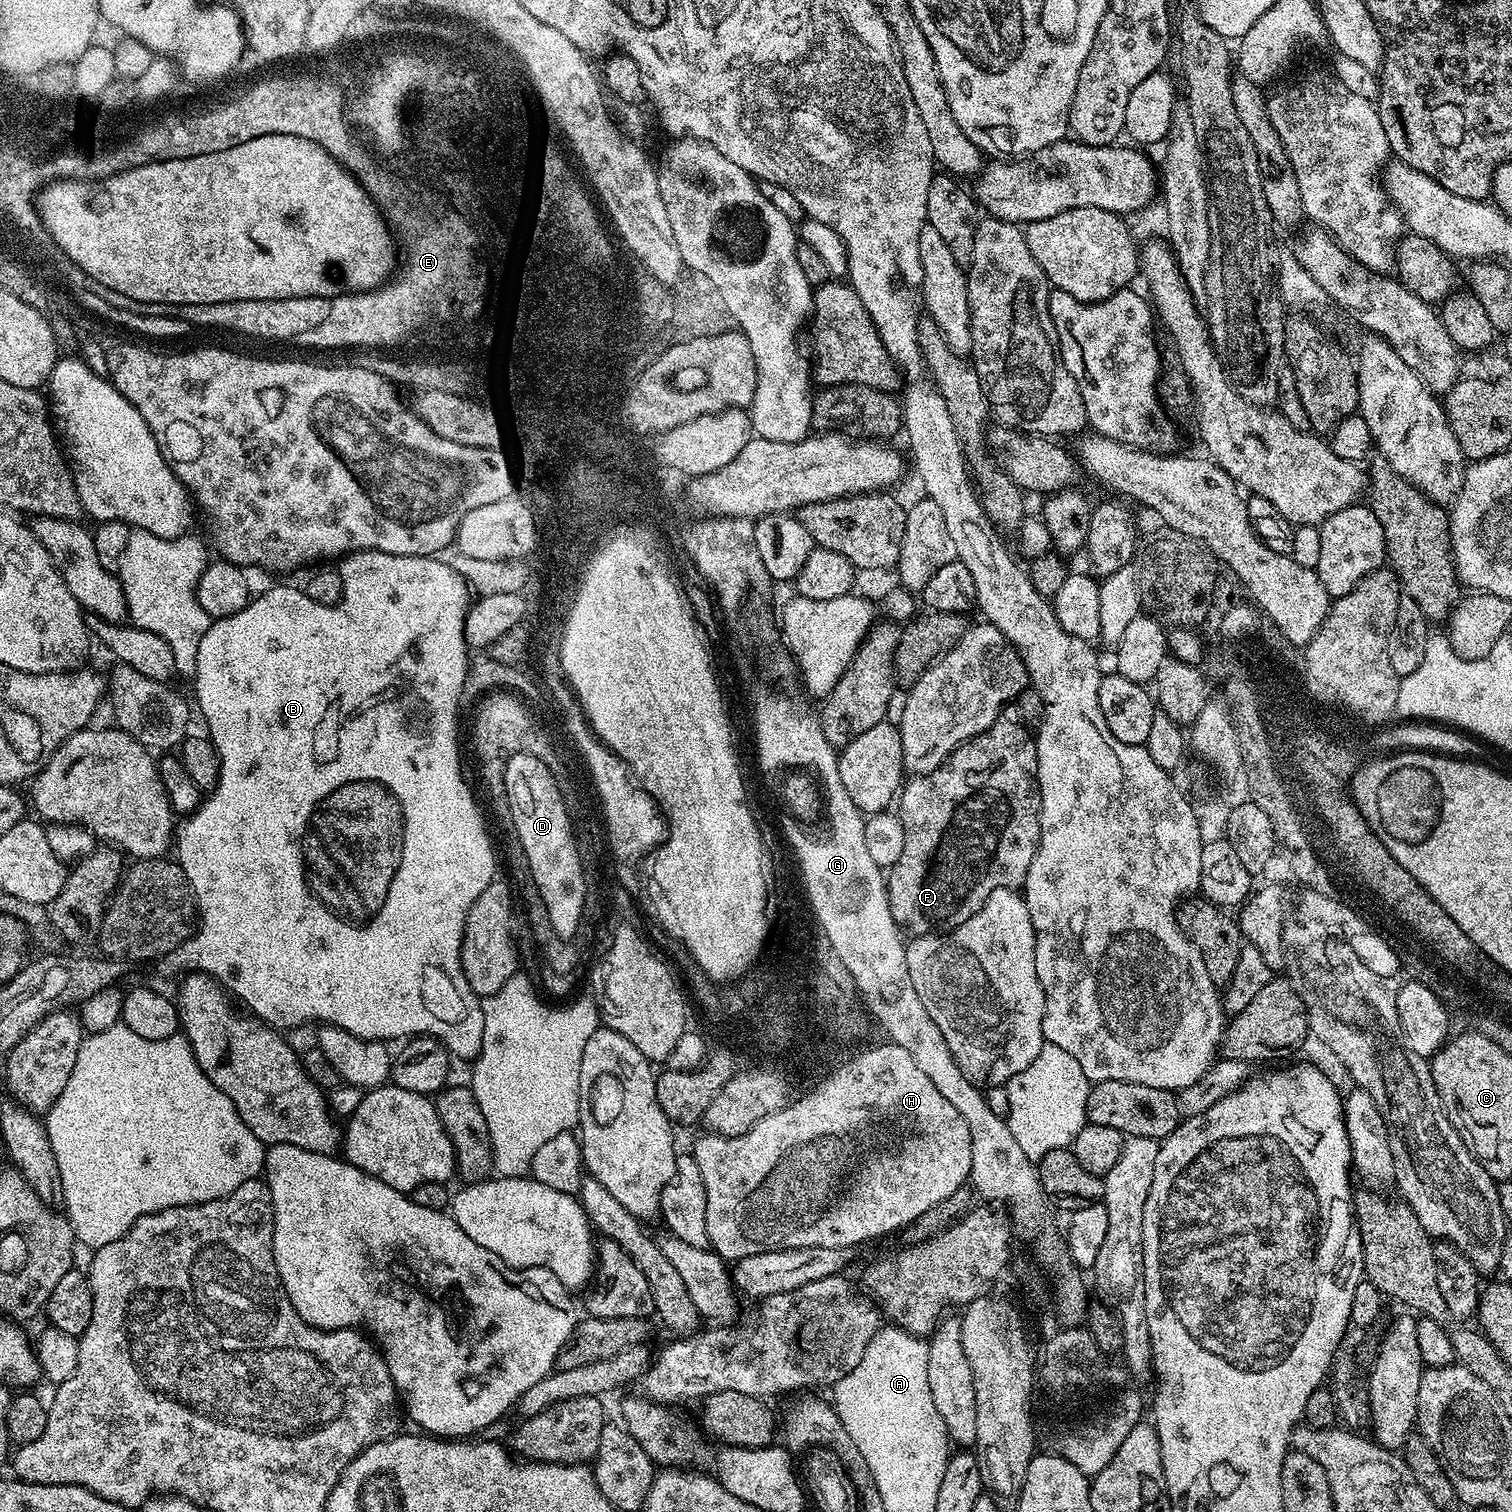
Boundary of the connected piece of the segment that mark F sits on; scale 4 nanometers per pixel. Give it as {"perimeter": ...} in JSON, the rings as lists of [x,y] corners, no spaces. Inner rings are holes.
{"perimeter":[[[1001,718],[993,722],[990,727],[987,728],[982,734],[978,734],[973,740],[968,740],[964,744],[960,744],[951,754],[947,760],[942,762],[942,766],[938,766],[932,772],[927,772],[925,776],[912,776],[911,778],[903,781],[902,787],[898,793],[898,815],[902,822],[902,830],[906,834],[906,842],[902,846],[902,858],[898,858],[898,862],[887,873],[886,887],[888,890],[888,901],[890,902],[890,914],[894,914],[894,922],[905,933],[911,934],[913,937],[926,936],[935,933],[937,930],[947,930],[949,928],[957,928],[962,926],[962,922],[966,922],[966,918],[970,918],[970,914],[977,912],[982,905],[986,902],[986,898],[990,898],[990,894],[994,894],[996,888],[1014,888],[1017,890],[1023,889],[1024,879],[1026,878],[1026,870],[1030,870],[1030,862],[1034,858],[1034,854],[1038,850],[1040,845],[1040,783],[1036,775],[1038,774],[1038,758],[1036,757],[1036,741],[1033,733],[1029,731],[1027,727],[1019,719],[1013,718],[1013,720],[1007,720],[1007,718]]]}

